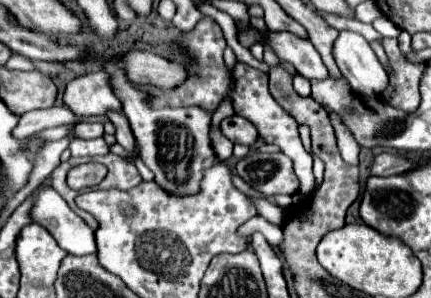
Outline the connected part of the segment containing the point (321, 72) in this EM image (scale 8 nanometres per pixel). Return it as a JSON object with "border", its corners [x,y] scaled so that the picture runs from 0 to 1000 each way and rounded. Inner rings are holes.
{"border":[[[587,84],[559,97],[550,111],[550,131],[573,164],[592,144],[629,158],[652,205],[675,211],[689,245],[712,265],[759,258],[759,225],[717,131],[698,131],[671,104],[601,104]]]}

